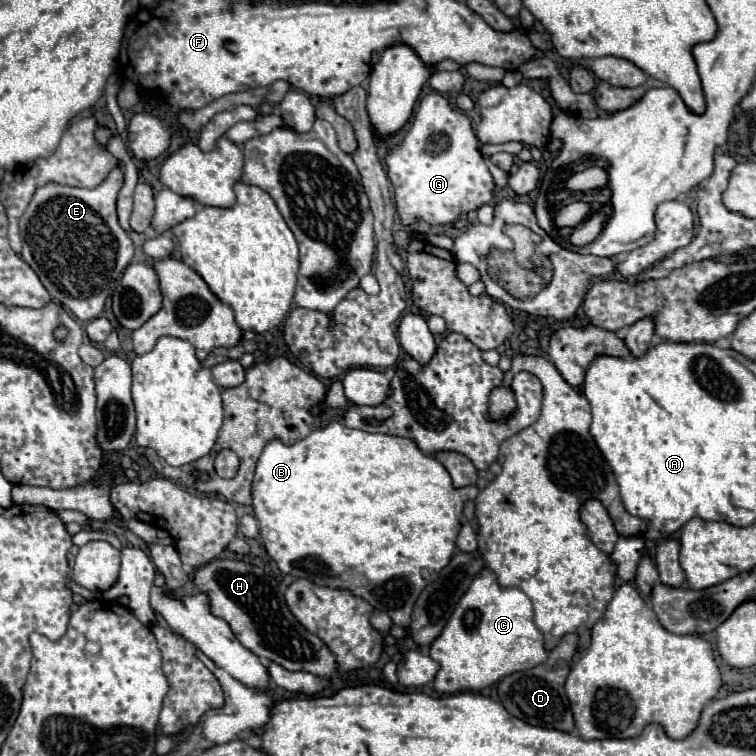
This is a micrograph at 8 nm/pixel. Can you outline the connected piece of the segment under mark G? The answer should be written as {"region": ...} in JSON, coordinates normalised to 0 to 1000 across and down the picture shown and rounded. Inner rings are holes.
{"region":[[[569,122],[556,132],[553,148],[548,151],[537,180],[511,201],[511,225],[521,246],[524,278],[532,299],[542,299],[553,291],[566,296],[595,296],[608,286],[653,265],[656,246],[635,204],[635,188],[624,172],[622,159],[579,122]]]}

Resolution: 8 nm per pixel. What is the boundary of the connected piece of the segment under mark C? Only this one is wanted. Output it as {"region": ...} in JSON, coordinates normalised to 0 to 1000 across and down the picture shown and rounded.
{"region":[[[640,751],[606,794],[601,812],[585,839],[569,852],[566,865],[582,878],[574,897],[579,918],[638,913],[672,892],[701,886],[725,870],[717,836],[706,825],[701,791],[685,778],[664,778],[648,751]]]}

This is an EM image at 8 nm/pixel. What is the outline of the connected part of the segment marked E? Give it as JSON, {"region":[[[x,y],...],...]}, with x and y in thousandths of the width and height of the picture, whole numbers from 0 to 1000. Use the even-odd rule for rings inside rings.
{"region":[[[151,222],[143,230],[140,241],[135,241],[124,251],[61,243],[48,251],[34,280],[26,286],[26,312],[32,320],[26,333],[29,344],[40,349],[40,354],[50,362],[63,389],[108,426],[119,426],[132,418],[143,389],[151,384],[156,368],[161,365],[164,354],[172,349],[177,339],[177,323],[172,312],[156,299],[156,288],[153,288],[153,259],[159,246],[161,246],[159,222]]]}

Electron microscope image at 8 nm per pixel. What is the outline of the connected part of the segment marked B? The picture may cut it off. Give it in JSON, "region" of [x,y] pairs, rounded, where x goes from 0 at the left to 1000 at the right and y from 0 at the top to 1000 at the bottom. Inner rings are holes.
{"region":[[[437,558],[431,566],[418,566],[413,569],[405,579],[389,585],[389,587],[376,587],[370,579],[362,579],[352,585],[347,603],[339,611],[339,627],[333,635],[333,672],[336,683],[341,685],[344,693],[344,712],[347,720],[354,730],[354,735],[368,746],[368,751],[376,759],[384,759],[389,765],[405,765],[421,775],[442,775],[442,778],[460,778],[476,791],[484,791],[497,807],[511,810],[524,828],[540,831],[542,828],[542,810],[545,802],[553,791],[553,786],[569,772],[574,765],[579,765],[585,749],[595,743],[601,728],[603,728],[603,709],[608,701],[608,683],[616,661],[624,661],[632,656],[630,643],[616,643],[611,648],[601,646],[595,638],[595,627],[590,619],[571,603],[561,601],[542,585],[540,579],[526,579],[526,577],[513,577],[513,574],[492,574],[481,569],[468,569],[460,566],[450,558]]]}

